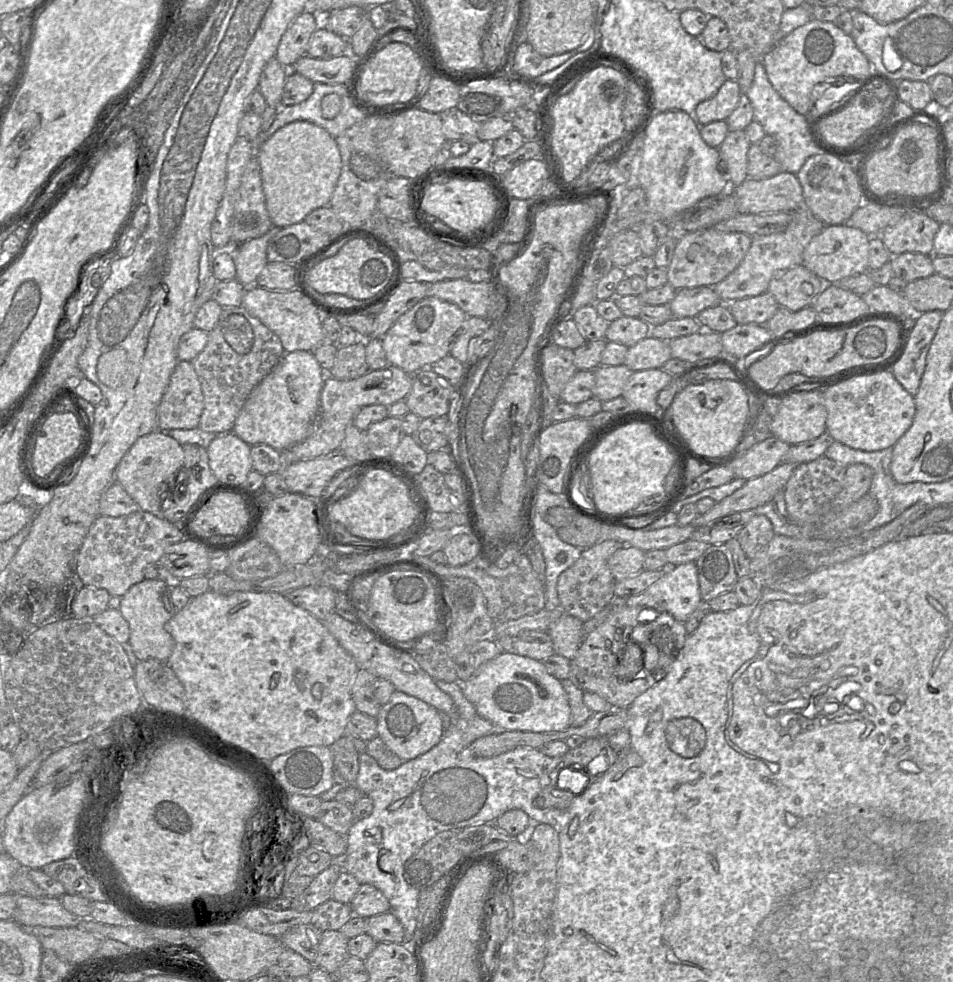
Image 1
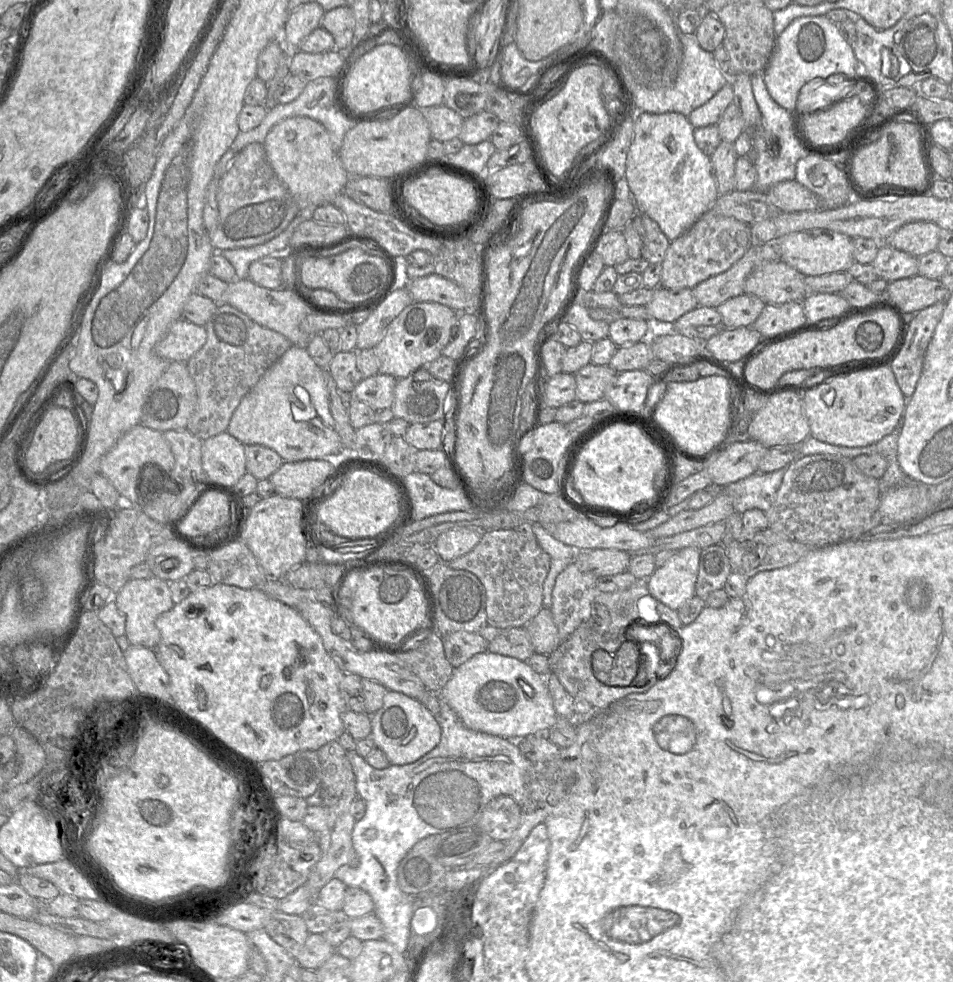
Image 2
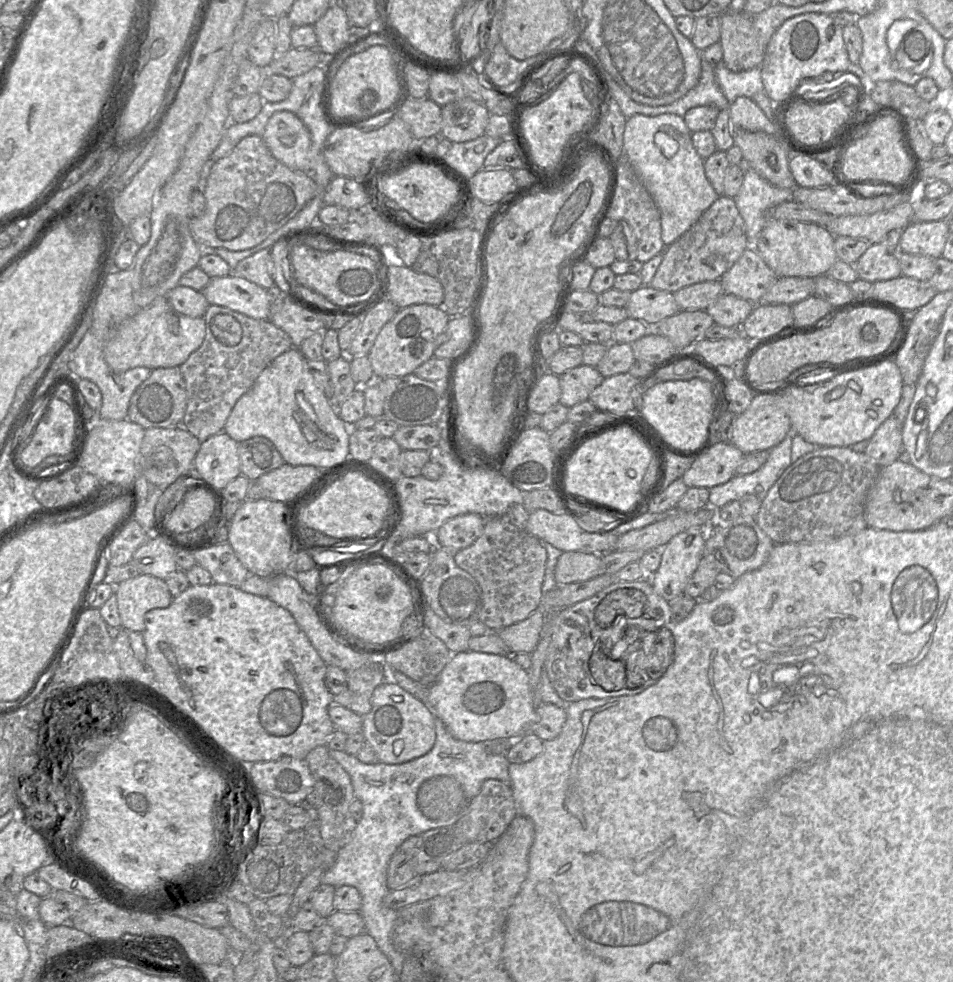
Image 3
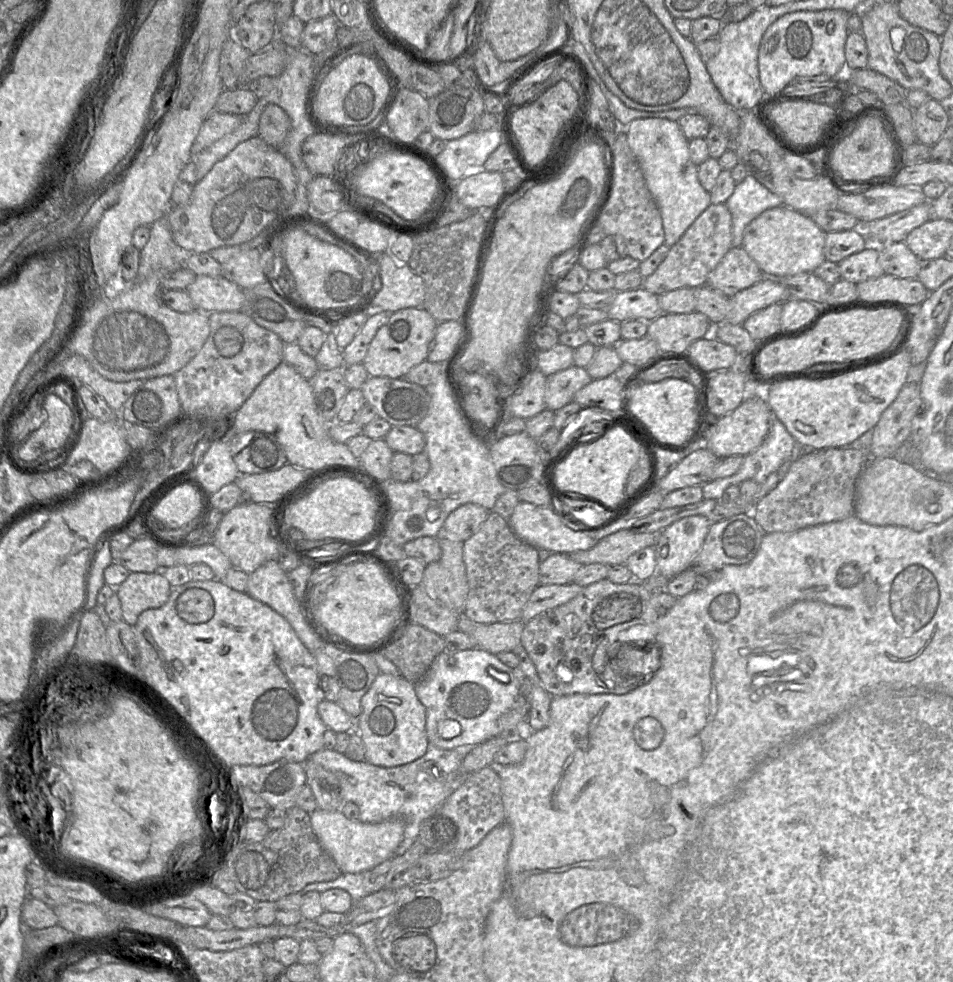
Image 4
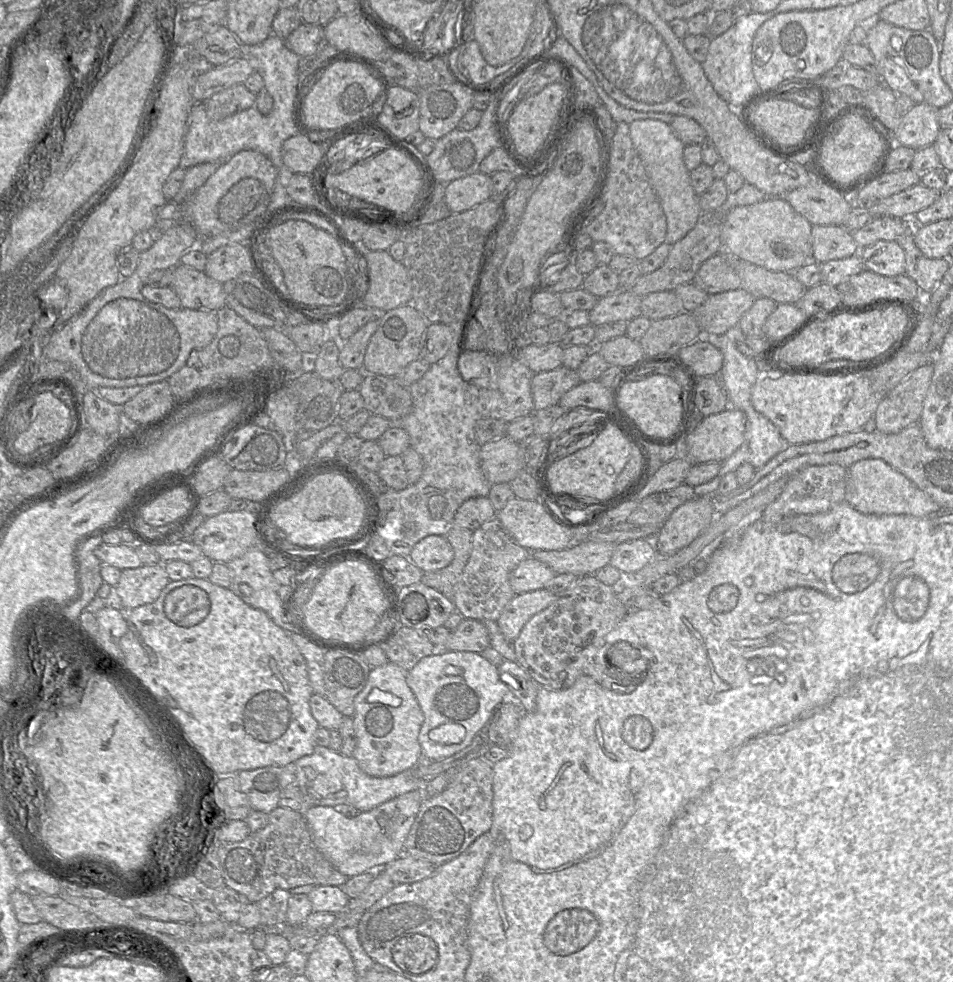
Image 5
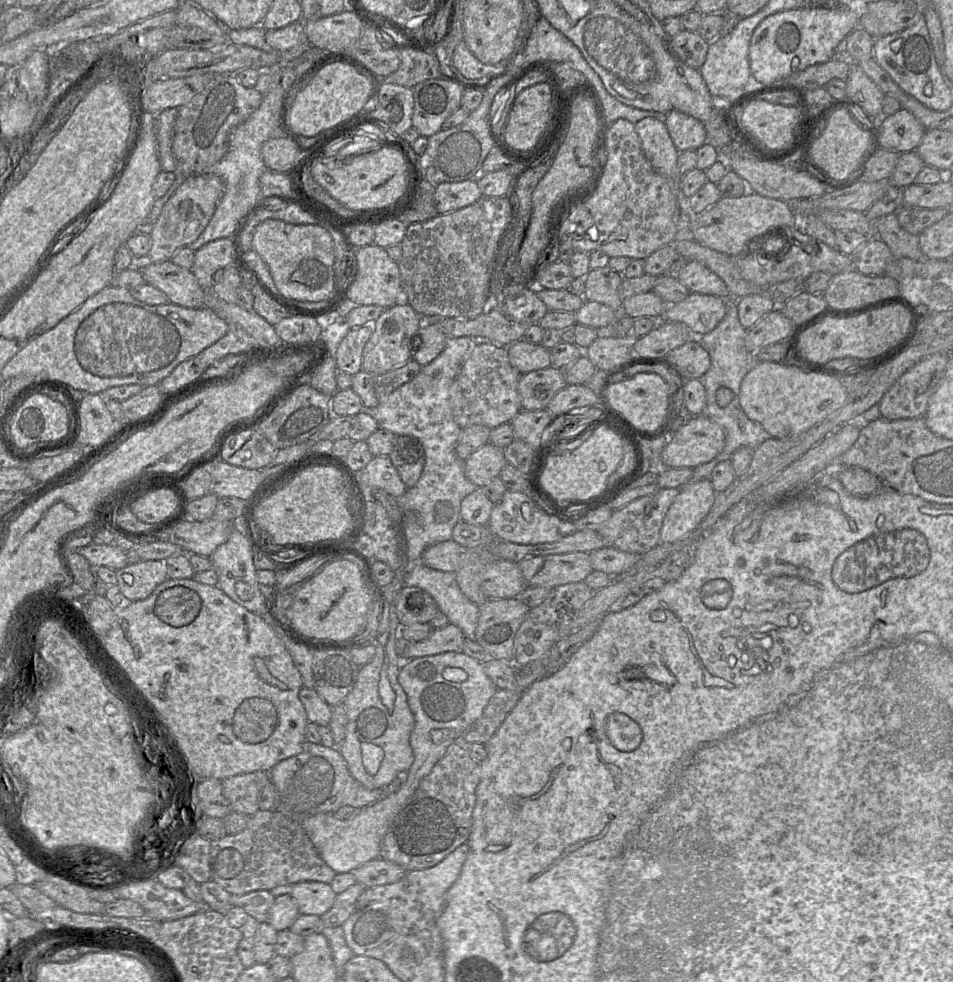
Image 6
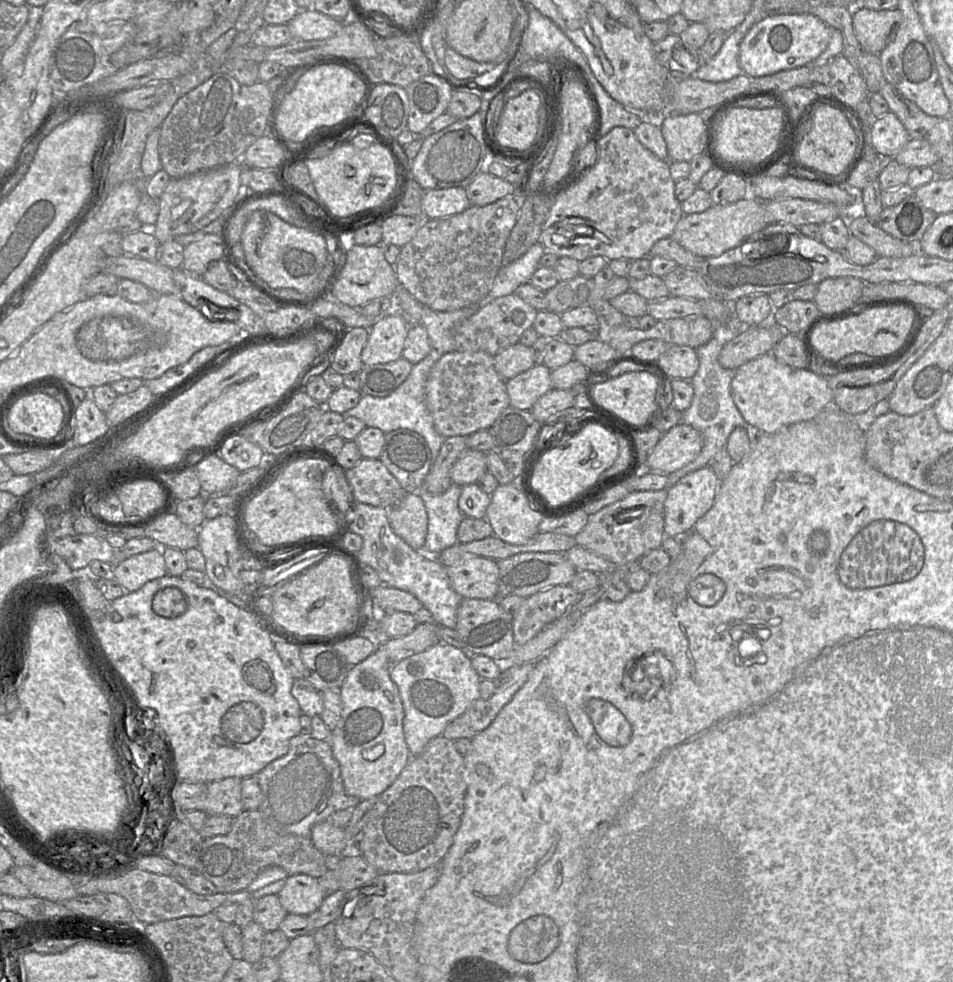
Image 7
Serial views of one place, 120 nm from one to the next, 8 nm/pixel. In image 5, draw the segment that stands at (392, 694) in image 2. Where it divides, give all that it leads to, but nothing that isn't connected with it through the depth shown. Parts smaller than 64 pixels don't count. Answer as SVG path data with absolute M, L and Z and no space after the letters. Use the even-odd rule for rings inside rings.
M393 662L371 668L364 688L354 698L353 727L356 734L356 747L353 758L359 768L372 777L393 776L410 769L421 758L418 735L424 721L420 705L406 682L406 671Z

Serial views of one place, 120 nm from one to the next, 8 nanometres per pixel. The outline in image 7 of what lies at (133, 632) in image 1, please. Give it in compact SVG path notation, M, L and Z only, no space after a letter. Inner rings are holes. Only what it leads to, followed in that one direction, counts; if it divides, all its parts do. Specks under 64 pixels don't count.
M161 547L139 553L114 565L114 578L126 592L140 589L145 583L167 574Z

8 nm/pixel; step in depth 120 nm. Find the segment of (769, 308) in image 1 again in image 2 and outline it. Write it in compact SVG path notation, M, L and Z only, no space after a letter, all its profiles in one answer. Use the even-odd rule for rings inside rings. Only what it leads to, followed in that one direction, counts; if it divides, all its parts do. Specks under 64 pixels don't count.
M743 293L739 296L730 298L719 305L716 309L721 315L723 328L738 328L752 327L765 306L766 303L759 297Z

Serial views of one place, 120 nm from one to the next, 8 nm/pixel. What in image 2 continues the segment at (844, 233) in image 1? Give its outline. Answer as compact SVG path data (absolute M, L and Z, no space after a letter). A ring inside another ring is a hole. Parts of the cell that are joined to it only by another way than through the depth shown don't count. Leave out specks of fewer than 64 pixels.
M809 229L777 238L780 259L805 276L844 272L855 262L853 238L828 229Z

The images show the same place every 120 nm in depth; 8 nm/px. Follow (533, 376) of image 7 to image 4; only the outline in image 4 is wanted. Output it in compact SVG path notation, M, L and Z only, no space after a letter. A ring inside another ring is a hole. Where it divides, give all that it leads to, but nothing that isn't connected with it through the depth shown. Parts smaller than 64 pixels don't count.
M571 366L547 377L546 409L557 411L573 401L574 395L593 379L585 368Z

